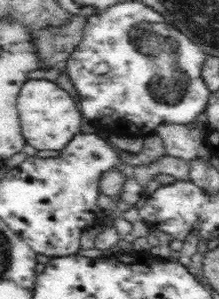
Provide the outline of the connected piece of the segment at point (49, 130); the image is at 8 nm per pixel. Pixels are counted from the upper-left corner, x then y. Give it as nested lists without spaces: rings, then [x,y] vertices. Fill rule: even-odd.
[[[29,80],[19,92],[17,110],[25,140],[37,150],[61,150],[73,140],[75,134],[80,133],[83,115],[76,100],[53,81]]]

